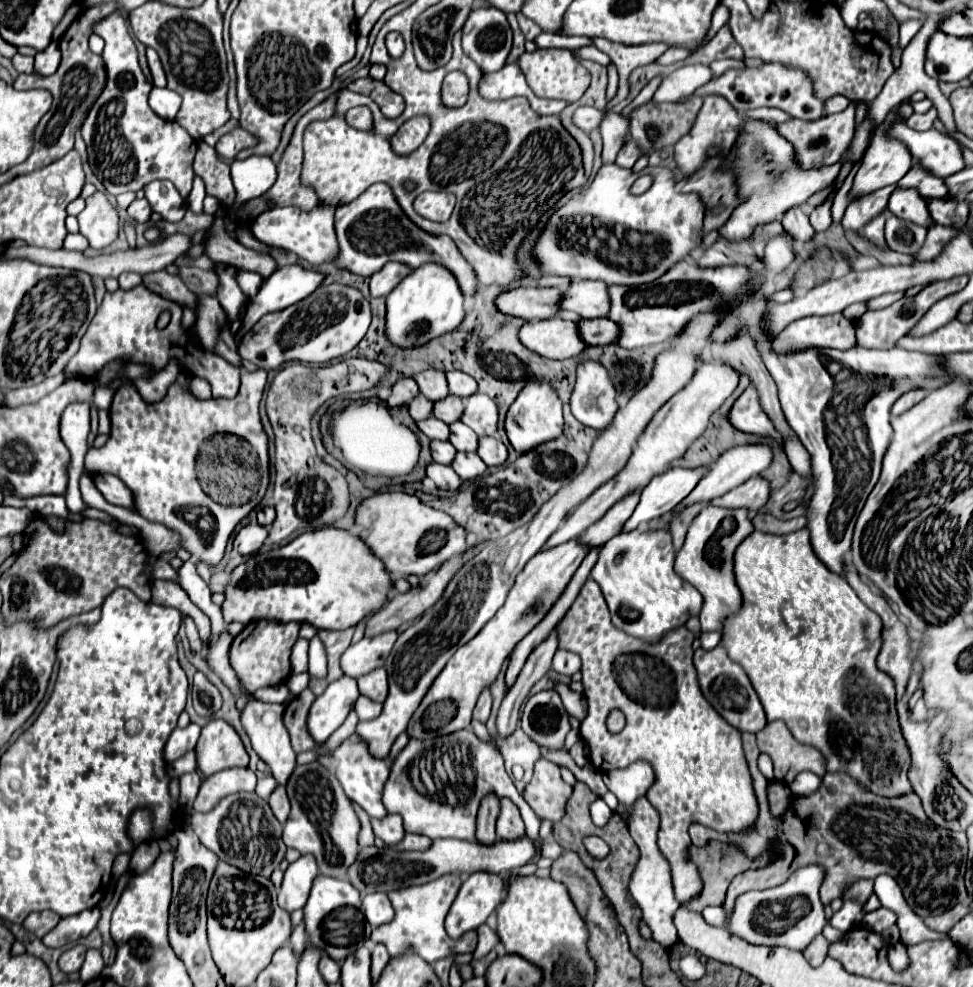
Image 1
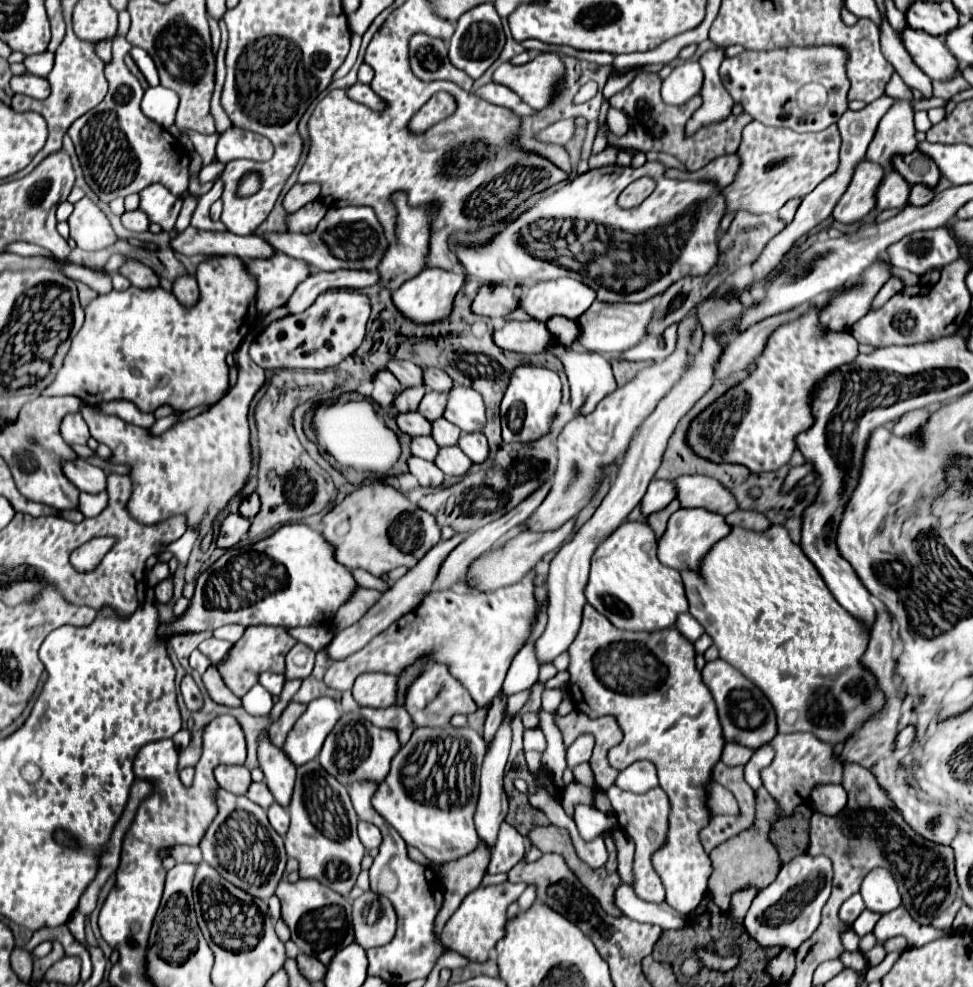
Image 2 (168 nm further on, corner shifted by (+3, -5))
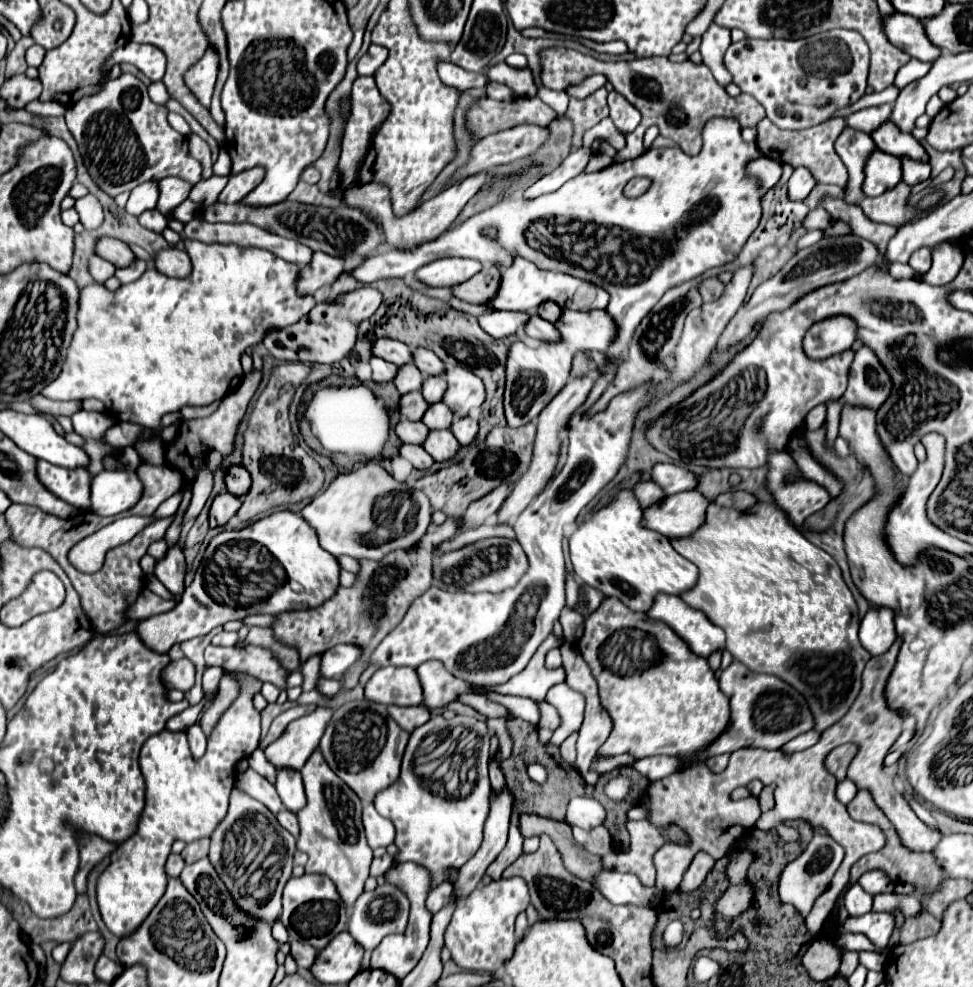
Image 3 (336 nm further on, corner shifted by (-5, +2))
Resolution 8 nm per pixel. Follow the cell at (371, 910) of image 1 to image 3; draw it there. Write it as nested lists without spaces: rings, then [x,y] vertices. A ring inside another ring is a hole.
[[[383,882],[373,892],[363,892],[355,902],[351,922],[349,922],[349,934],[365,950],[373,950],[385,936],[401,934],[407,926],[407,916],[409,916],[409,898],[405,896],[405,892],[399,890],[397,886],[393,888],[393,884]]]

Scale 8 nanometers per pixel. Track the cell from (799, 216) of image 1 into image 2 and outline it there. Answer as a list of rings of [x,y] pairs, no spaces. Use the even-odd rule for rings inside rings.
[[[791,199],[789,203],[785,203],[785,205],[781,207],[781,211],[779,211],[779,219],[781,219],[783,223],[791,223],[791,221],[793,221],[793,215],[795,215],[795,211],[797,211],[797,207],[799,207],[799,203],[801,203],[801,199]]]

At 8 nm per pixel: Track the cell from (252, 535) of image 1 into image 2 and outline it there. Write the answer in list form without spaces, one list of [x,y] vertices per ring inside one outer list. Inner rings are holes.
[[[227,515],[227,519],[223,521],[219,535],[217,535],[217,547],[221,549],[231,549],[235,547],[245,535],[249,533],[249,519],[241,517],[241,515]]]

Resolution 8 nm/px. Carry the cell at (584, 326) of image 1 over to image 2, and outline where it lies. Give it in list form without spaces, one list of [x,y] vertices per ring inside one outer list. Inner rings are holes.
[[[565,317],[549,319],[547,327],[549,327],[549,331],[553,331],[553,337],[557,339],[557,343],[561,343],[565,347],[571,347],[579,339],[579,335],[581,335],[579,323],[571,321],[571,319],[565,319]]]

